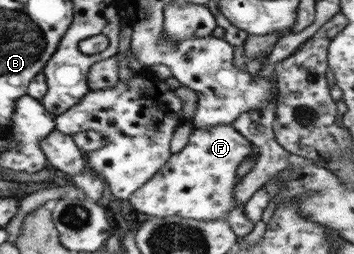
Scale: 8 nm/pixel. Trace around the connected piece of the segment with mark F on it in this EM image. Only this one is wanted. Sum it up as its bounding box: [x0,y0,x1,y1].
[127,126,253,237]

